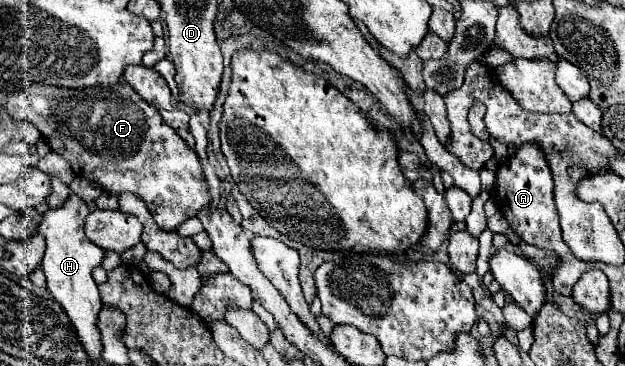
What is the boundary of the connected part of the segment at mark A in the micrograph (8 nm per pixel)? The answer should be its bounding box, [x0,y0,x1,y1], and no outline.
[496,142,594,296]

